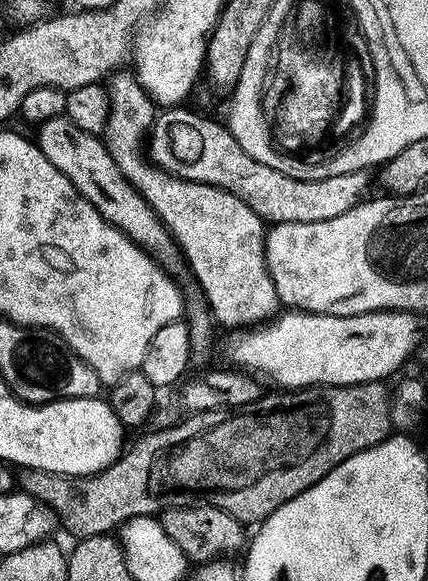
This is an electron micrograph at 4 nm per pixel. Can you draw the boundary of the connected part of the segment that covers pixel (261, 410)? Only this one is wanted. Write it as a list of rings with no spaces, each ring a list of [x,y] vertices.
[[[380,381],[366,382],[363,386],[309,386],[307,390],[274,392],[278,394],[263,393],[256,401],[249,402],[249,404],[241,408],[196,412],[191,416],[186,416],[190,418],[184,419],[183,422],[168,427],[167,430],[154,430],[151,434],[144,435],[131,450],[129,447],[125,452],[119,454],[117,460],[111,466],[95,474],[57,474],[56,472],[44,472],[43,470],[23,469],[21,471],[22,478],[20,474],[20,490],[21,493],[32,496],[40,504],[47,506],[60,523],[61,529],[63,526],[68,533],[75,534],[75,539],[78,540],[88,536],[96,536],[97,534],[110,534],[132,520],[133,517],[161,515],[164,510],[162,501],[169,494],[176,493],[177,490],[183,490],[186,494],[214,494],[214,498],[212,498],[213,505],[231,514],[237,522],[260,524],[268,516],[272,516],[272,512],[276,512],[276,508],[288,504],[288,500],[300,496],[300,492],[304,492],[308,488],[315,486],[320,480],[324,480],[324,476],[328,476],[328,472],[332,472],[332,468],[344,464],[344,460],[348,460],[352,456],[380,444],[385,438],[391,437],[392,427],[394,426],[394,421],[390,415],[392,398],[388,393],[388,386],[386,390],[386,385],[385,381]]]

